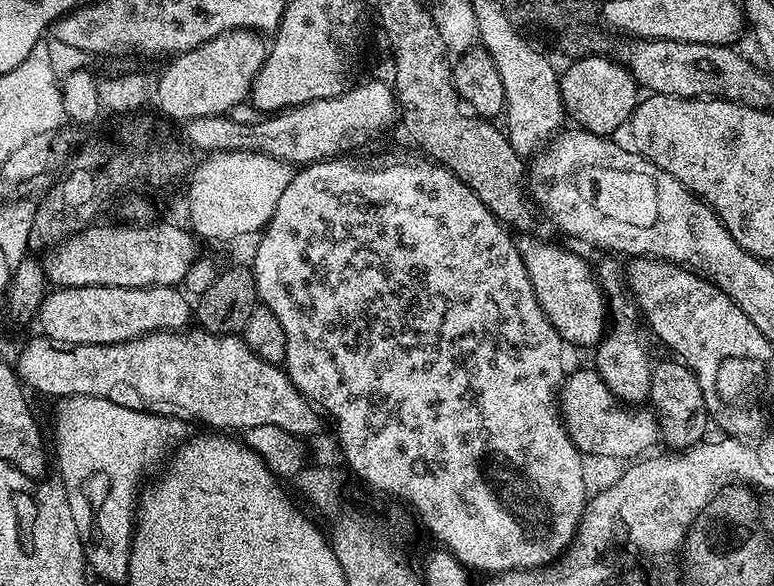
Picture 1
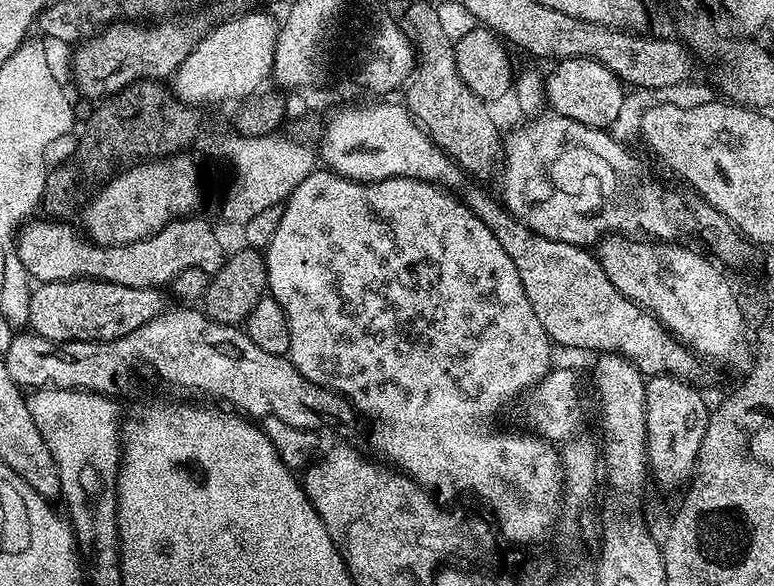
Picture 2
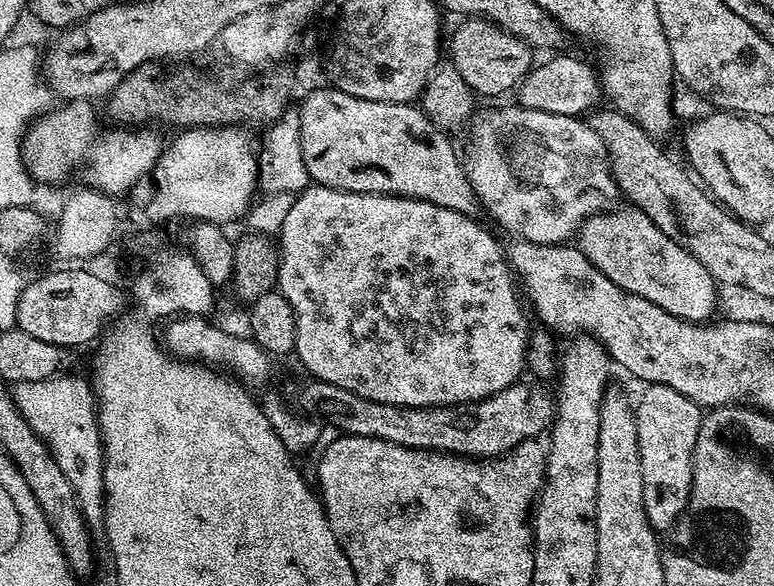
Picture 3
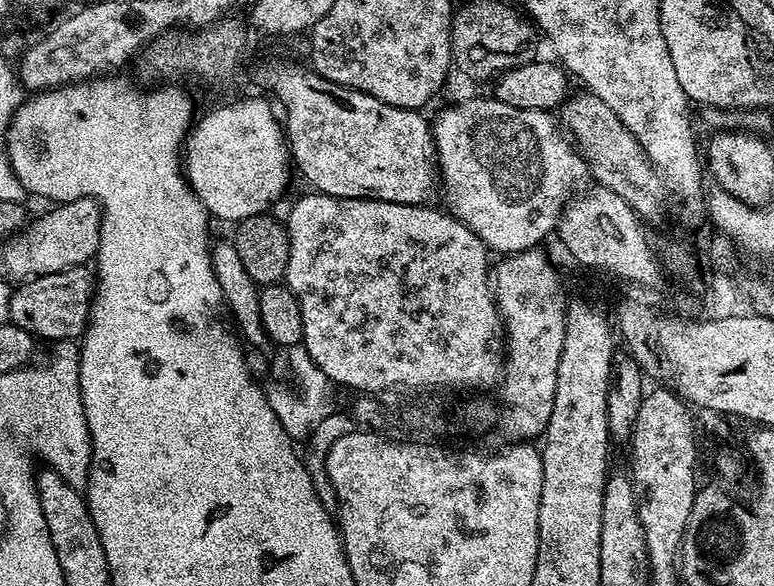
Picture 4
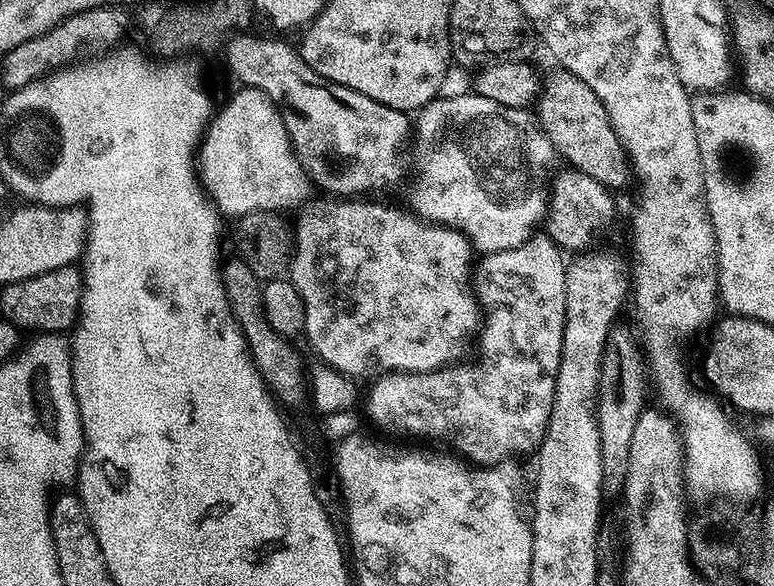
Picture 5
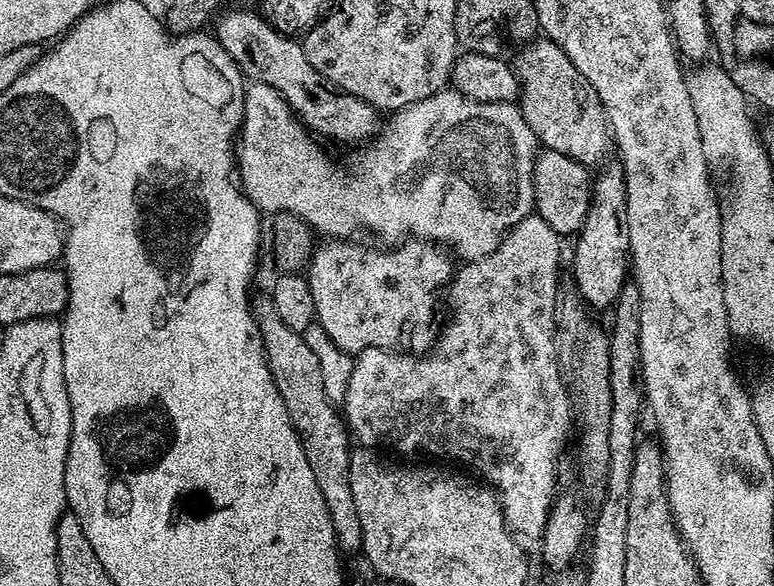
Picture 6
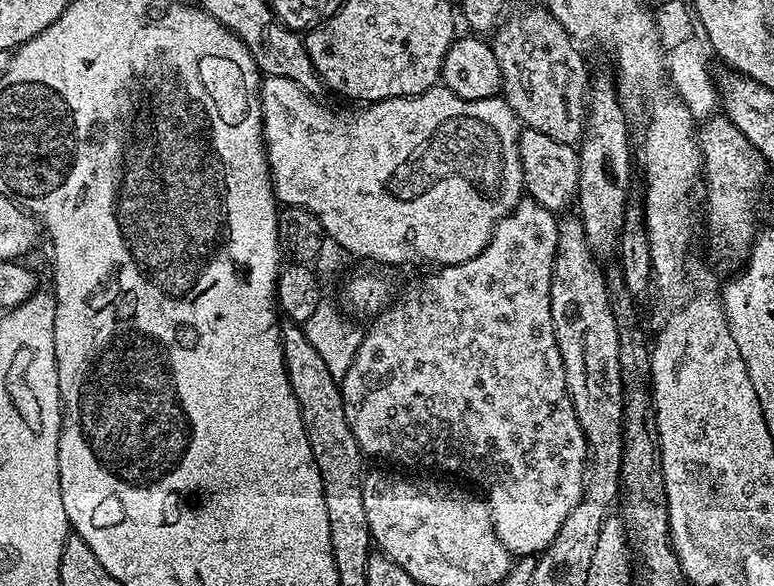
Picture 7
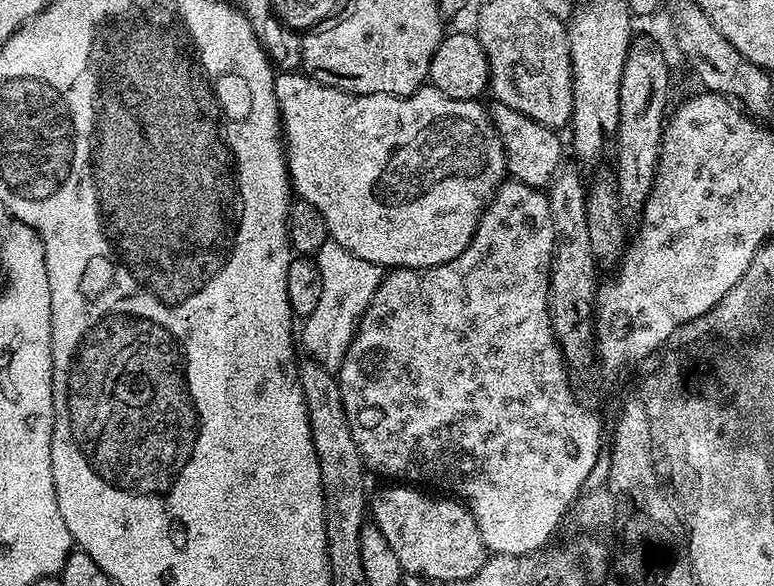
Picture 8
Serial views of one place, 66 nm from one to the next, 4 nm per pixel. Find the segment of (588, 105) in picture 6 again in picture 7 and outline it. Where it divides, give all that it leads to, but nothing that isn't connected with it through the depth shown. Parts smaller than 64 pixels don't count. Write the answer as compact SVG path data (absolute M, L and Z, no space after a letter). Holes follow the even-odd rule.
M543 6L528 8L521 16L507 20L495 29L490 40L502 70L503 100L524 128L542 130L558 142L575 145L583 137L588 119L590 75L580 53L583 51Z

